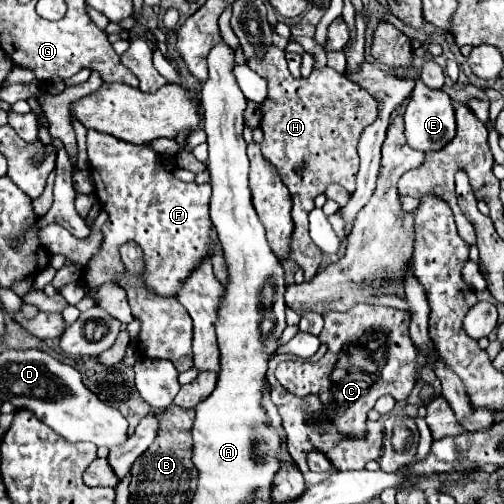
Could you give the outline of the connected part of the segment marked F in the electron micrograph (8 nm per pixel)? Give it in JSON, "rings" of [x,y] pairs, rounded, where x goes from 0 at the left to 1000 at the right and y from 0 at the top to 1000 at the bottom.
{"rings":[[[173,260],[173,308],[177,308],[177,335],[188,363],[188,387],[196,403],[212,415],[216,438],[204,446],[204,490],[196,502],[181,510],[181,518],[169,530],[165,558],[177,573],[192,573],[208,558],[228,558],[228,546],[244,538],[240,514],[236,514],[236,490],[252,478],[268,478],[284,502],[288,502],[288,562],[300,577],[315,585],[343,585],[359,573],[363,558],[391,534],[391,526],[403,514],[415,514],[423,502],[419,482],[419,435],[415,435],[415,391],[419,391],[419,367],[391,367],[391,363],[367,363],[343,347],[343,339],[327,335],[319,323],[319,308],[308,304],[296,288],[260,288],[248,280],[236,280],[220,268]]]}

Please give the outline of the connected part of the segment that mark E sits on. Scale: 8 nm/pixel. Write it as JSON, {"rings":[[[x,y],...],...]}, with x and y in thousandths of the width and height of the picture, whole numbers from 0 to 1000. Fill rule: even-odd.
{"rings":[[[827,157],[804,212],[804,272],[808,288],[831,300],[859,300],[883,292],[903,272],[903,216],[895,192],[879,181],[847,177],[835,159]]]}

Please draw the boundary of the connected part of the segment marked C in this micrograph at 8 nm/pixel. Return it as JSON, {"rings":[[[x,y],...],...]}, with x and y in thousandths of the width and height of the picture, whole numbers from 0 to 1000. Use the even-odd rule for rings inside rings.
{"rings":[[[704,605],[685,621],[649,617],[641,633],[645,649],[633,673],[653,688],[649,700],[625,720],[562,716],[554,720],[546,748],[581,784],[593,788],[601,788],[601,780],[633,784],[665,847],[696,855],[704,863],[720,863],[728,819],[756,784],[772,780],[788,796],[800,796],[823,768],[827,696],[808,661],[812,625],[804,617],[784,617],[776,609]]]}

